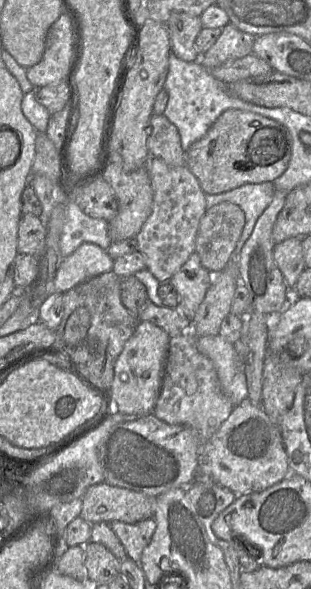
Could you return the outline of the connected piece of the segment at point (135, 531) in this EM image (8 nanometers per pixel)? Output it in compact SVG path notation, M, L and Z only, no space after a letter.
M150 517L135 523L112 521L109 524L124 546L127 556L140 564L142 552L157 527L155 519Z

